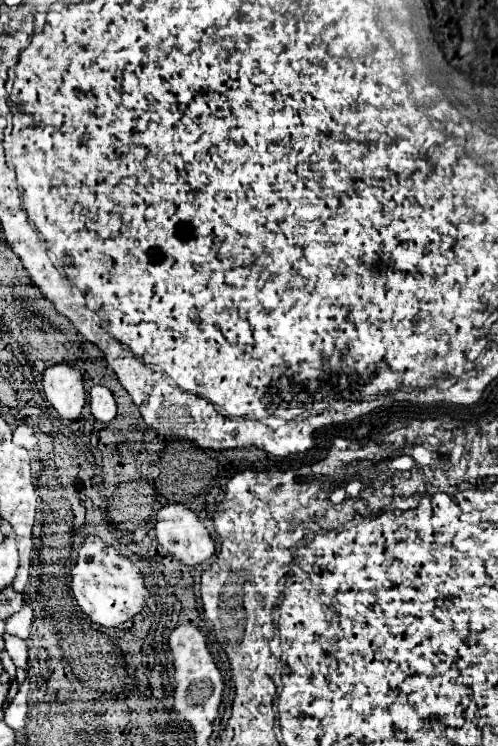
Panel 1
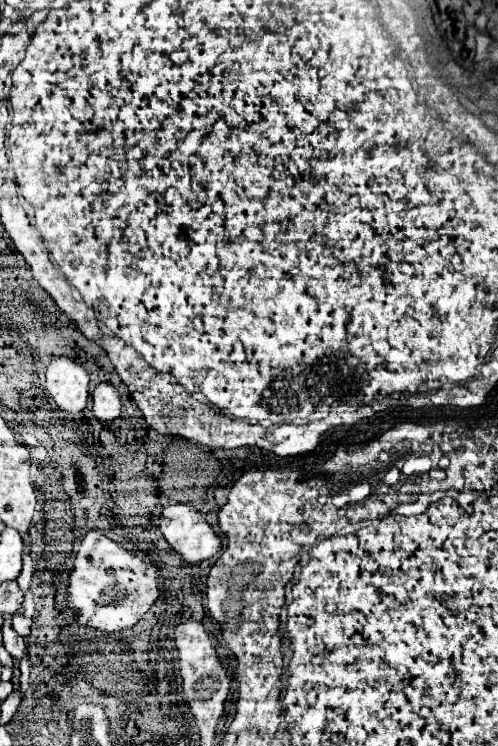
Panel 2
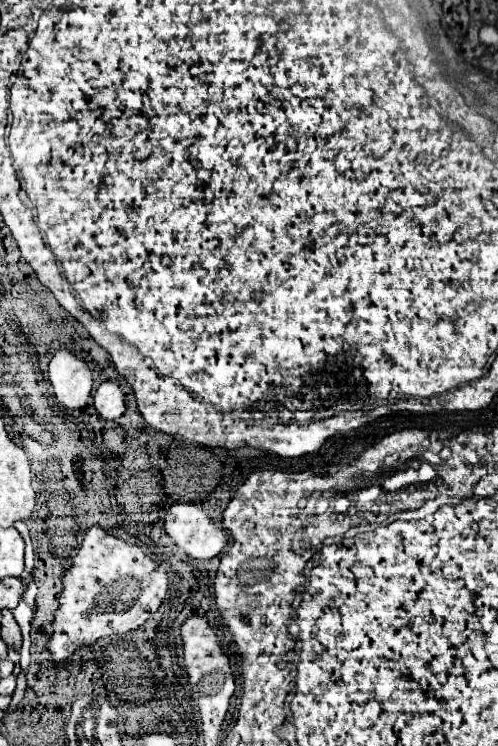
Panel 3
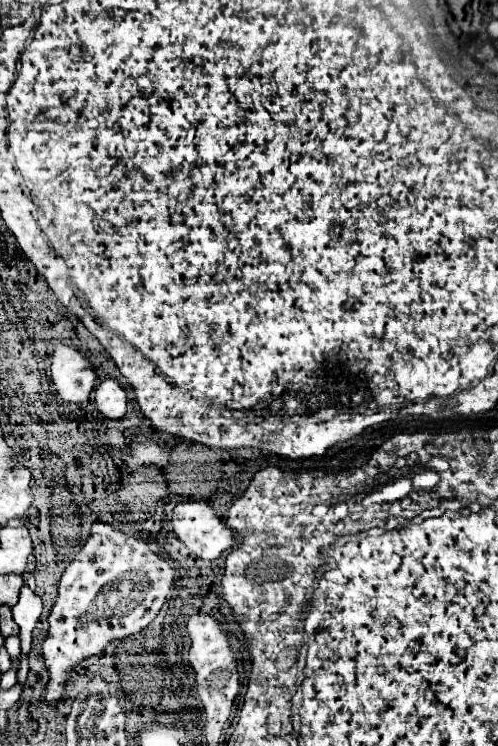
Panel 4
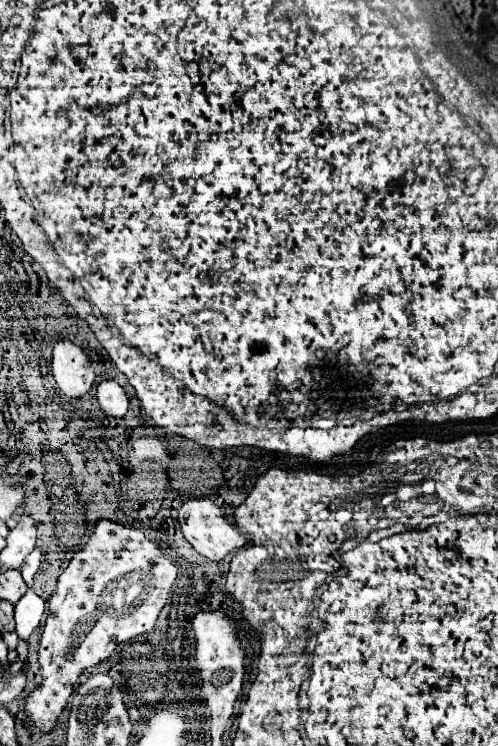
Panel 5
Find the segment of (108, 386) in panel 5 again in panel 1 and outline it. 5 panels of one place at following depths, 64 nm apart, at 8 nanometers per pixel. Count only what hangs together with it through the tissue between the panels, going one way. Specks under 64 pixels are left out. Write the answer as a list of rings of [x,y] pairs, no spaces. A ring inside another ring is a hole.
[[[92,386],[90,410],[98,422],[110,422],[116,416],[116,402],[106,386]]]

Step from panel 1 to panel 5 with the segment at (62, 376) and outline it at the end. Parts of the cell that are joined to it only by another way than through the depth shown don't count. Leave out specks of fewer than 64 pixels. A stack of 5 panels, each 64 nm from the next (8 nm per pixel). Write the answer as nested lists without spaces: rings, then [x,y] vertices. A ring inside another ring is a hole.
[[[70,342],[54,344],[52,374],[60,392],[68,398],[80,398],[88,394],[96,378],[90,360],[82,352],[82,348]]]

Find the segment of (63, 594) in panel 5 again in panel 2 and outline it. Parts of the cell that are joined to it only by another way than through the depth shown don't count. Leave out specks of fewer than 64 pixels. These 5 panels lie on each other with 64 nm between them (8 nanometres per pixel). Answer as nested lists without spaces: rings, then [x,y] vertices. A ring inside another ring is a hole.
[[[88,532],[80,544],[74,568],[68,580],[70,606],[78,610],[80,624],[102,632],[120,632],[134,626],[160,596],[158,574],[152,562],[146,562],[100,532]]]

